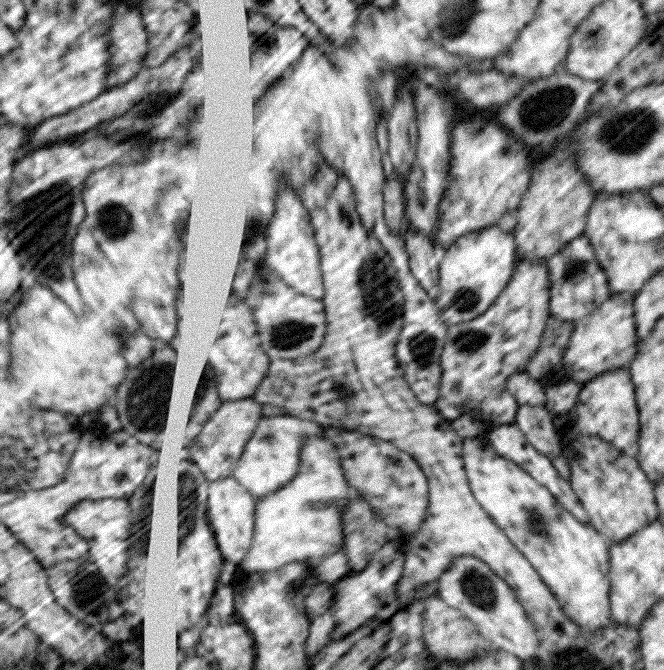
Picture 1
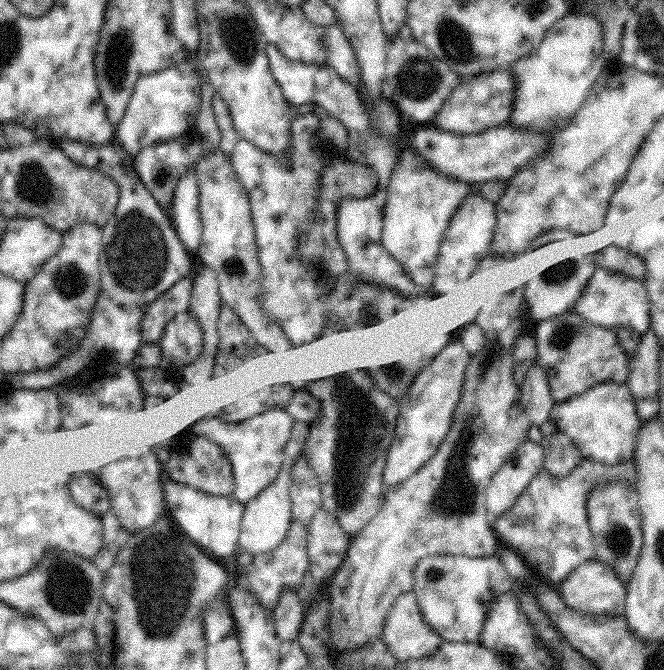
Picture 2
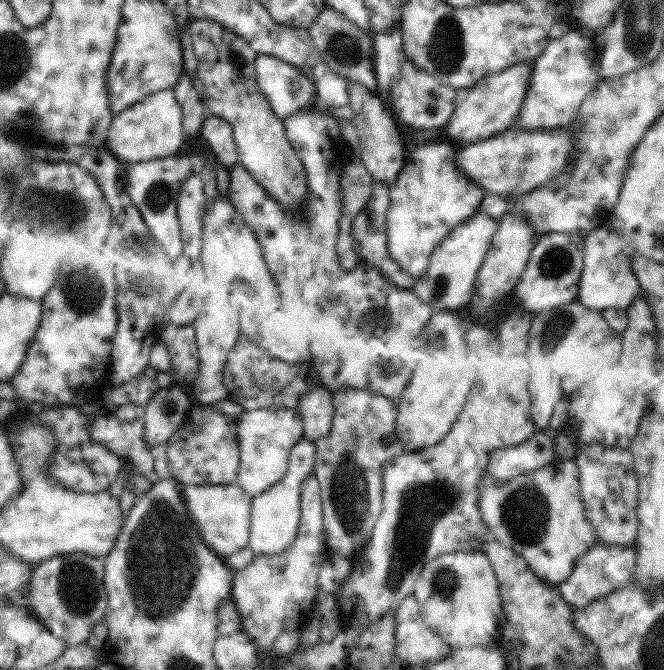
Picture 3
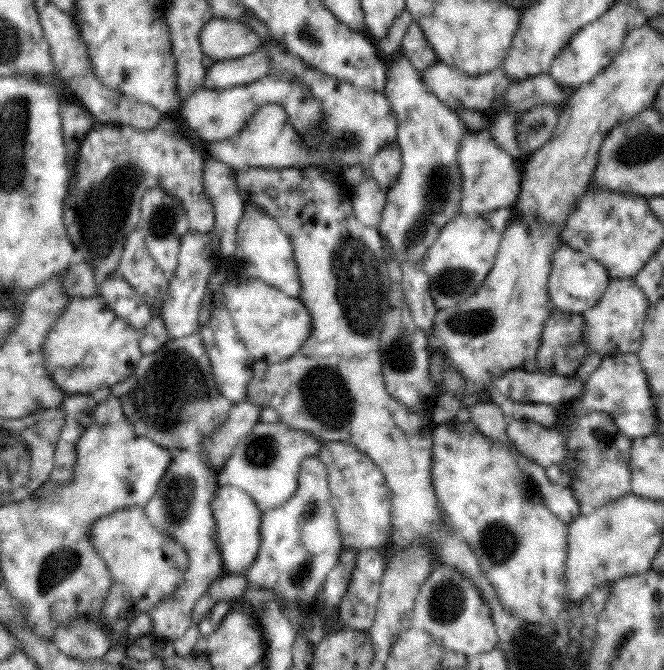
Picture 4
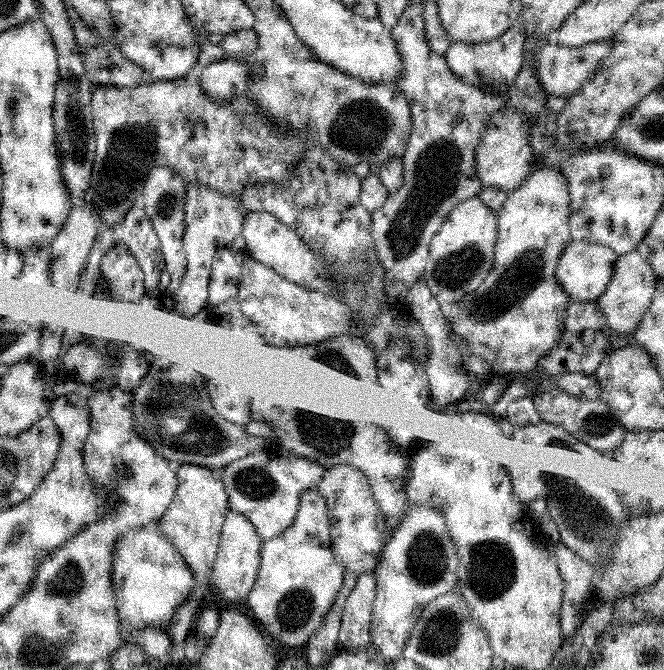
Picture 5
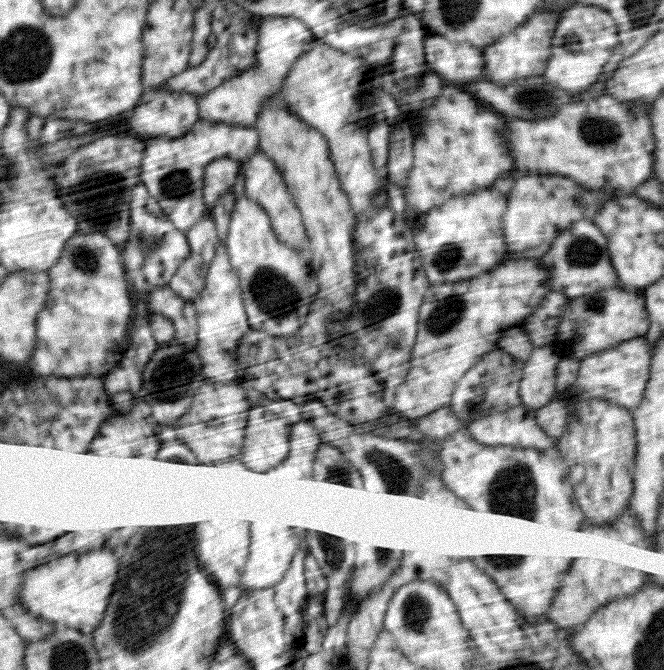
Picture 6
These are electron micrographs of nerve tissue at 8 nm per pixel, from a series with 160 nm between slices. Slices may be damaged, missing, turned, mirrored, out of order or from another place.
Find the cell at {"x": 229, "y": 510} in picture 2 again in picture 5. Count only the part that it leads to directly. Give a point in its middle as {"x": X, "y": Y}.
{"x": 237, "y": 569}

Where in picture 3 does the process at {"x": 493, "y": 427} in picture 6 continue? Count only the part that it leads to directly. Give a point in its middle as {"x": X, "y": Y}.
{"x": 537, "y": 452}

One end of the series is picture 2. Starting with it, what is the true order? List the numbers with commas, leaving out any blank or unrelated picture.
2, 3, 6, 1, 4, 5

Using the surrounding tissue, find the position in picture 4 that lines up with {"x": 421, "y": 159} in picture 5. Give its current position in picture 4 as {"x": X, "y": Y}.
{"x": 416, "y": 177}

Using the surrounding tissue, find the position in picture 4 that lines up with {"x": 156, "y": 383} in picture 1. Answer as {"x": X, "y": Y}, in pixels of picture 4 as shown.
{"x": 164, "y": 378}

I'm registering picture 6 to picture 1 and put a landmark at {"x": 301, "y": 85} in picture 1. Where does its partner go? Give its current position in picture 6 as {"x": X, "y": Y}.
{"x": 286, "y": 60}

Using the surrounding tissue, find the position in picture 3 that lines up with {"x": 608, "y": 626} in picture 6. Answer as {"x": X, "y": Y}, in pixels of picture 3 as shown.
{"x": 622, "y": 601}

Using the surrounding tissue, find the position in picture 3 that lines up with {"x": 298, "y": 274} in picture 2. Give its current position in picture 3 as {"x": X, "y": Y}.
{"x": 297, "y": 290}

